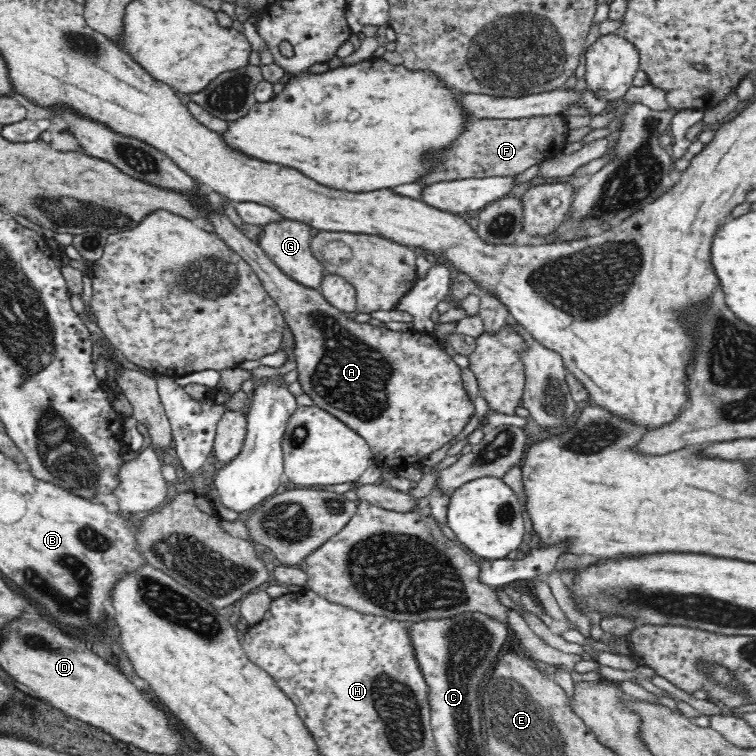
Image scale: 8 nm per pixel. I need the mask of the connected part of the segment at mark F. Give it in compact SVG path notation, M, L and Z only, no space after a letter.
M560 114L530 115L517 119L468 118L464 122L464 130L448 146L430 150L422 156L422 164L430 164L430 170L422 174L418 183L426 187L450 180L520 174L530 166L540 165L555 153L560 154L568 131L568 123Z

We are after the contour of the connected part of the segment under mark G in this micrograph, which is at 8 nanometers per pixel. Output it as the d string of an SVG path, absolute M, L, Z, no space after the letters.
M285 219L284 222L274 222L264 227L258 245L272 259L272 262L297 284L310 290L319 290L326 274L325 268L311 251L311 227L307 224Z

